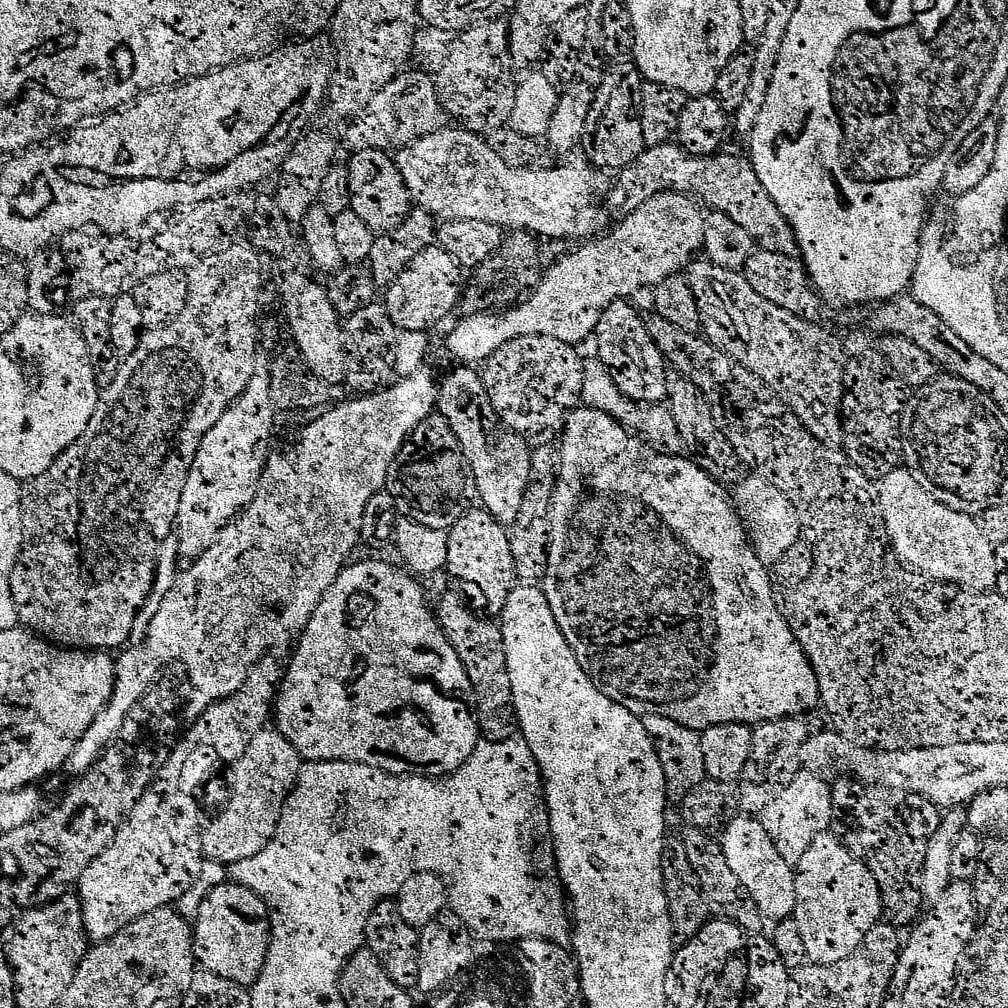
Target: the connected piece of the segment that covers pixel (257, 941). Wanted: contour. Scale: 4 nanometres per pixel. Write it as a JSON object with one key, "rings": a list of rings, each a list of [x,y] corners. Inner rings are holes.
{"rings":[[[220,884],[200,904],[194,919],[194,947],[196,958],[201,969],[213,972],[213,977],[230,979],[251,986],[262,974],[262,966],[266,966],[268,947],[272,944],[272,925],[270,909],[258,894],[248,888]]]}

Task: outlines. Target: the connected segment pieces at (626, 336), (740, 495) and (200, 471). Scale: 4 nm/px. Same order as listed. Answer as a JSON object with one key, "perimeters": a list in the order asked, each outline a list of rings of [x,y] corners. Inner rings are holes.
{"perimeters":[[[[627,299],[616,300],[602,313],[594,333],[595,340],[595,355],[601,364],[608,367],[608,373],[623,396],[641,406],[656,406],[669,399],[670,392],[665,387],[666,363],[660,352],[661,345],[655,335],[652,337],[648,333],[643,318],[636,313],[632,302]]],[[[753,474],[745,475],[735,485],[734,491],[730,499],[735,507],[736,516],[744,528],[744,533],[748,535],[748,542],[754,554],[765,566],[779,565],[781,561],[778,554],[787,557],[791,553],[791,548],[799,542],[800,532],[802,533],[802,521],[801,518],[794,518],[796,512],[794,506],[791,502],[786,502],[782,494],[778,494],[778,486],[770,486],[765,479]]],[[[257,374],[250,378],[246,390],[228,407],[226,414],[218,418],[214,430],[210,430],[210,434],[202,438],[202,446],[198,446],[194,466],[190,466],[190,474],[186,478],[186,490],[182,490],[182,506],[178,510],[174,529],[175,539],[180,539],[180,552],[188,562],[195,561],[196,557],[201,556],[210,545],[216,543],[220,531],[248,508],[250,502],[254,502],[260,489],[264,467],[268,465],[270,449],[273,447],[271,444],[272,431],[276,428],[275,407],[277,408],[274,401],[273,377]]]]}

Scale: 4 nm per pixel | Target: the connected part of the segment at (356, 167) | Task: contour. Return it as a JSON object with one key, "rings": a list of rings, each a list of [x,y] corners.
{"rings":[[[361,148],[353,151],[351,156],[352,161],[346,164],[352,195],[350,211],[358,214],[358,218],[362,218],[362,222],[366,222],[373,232],[392,233],[414,208],[413,198],[406,190],[406,182],[402,182],[395,159],[389,153],[379,152],[377,148]]]}

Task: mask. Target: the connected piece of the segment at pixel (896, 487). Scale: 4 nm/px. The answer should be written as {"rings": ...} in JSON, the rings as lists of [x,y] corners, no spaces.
{"rings":[[[906,468],[894,469],[878,484],[891,551],[921,577],[929,576],[932,579],[929,581],[957,584],[968,594],[983,594],[995,589],[998,571],[995,547],[986,534],[982,534],[977,517],[950,510],[947,502],[924,489],[915,471],[907,472]]]}

